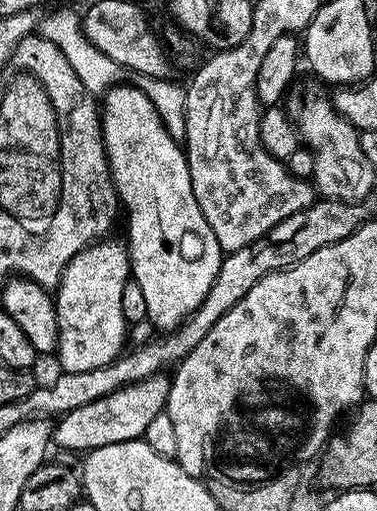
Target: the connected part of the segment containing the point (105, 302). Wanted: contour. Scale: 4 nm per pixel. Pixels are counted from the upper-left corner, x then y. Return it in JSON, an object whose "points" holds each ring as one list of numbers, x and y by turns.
{"points":[[101,239,85,247,65,267,54,290,58,335,55,356,66,373,106,367,126,349,129,324,122,315,122,287,130,279,130,254,123,244]]}

